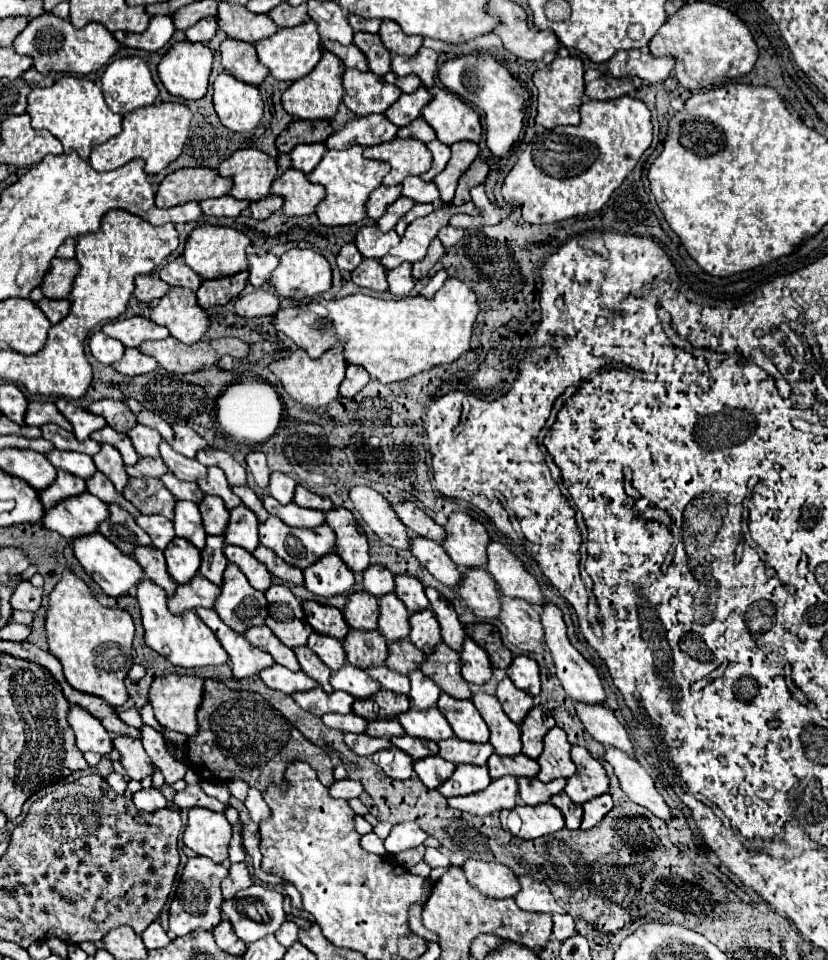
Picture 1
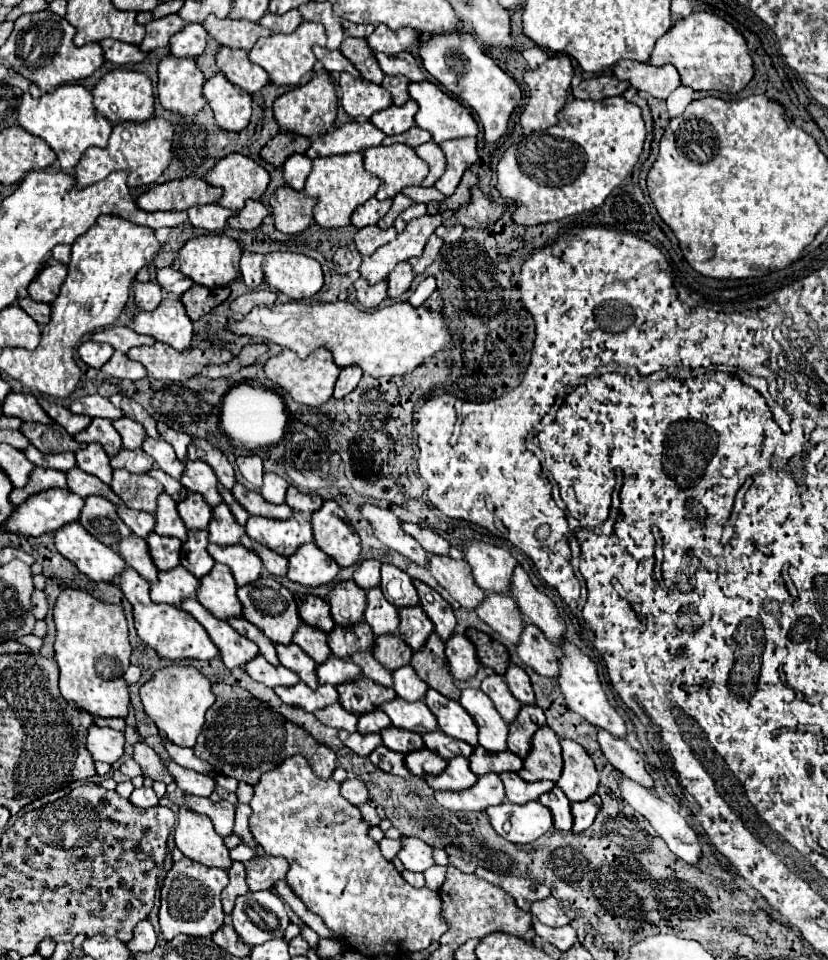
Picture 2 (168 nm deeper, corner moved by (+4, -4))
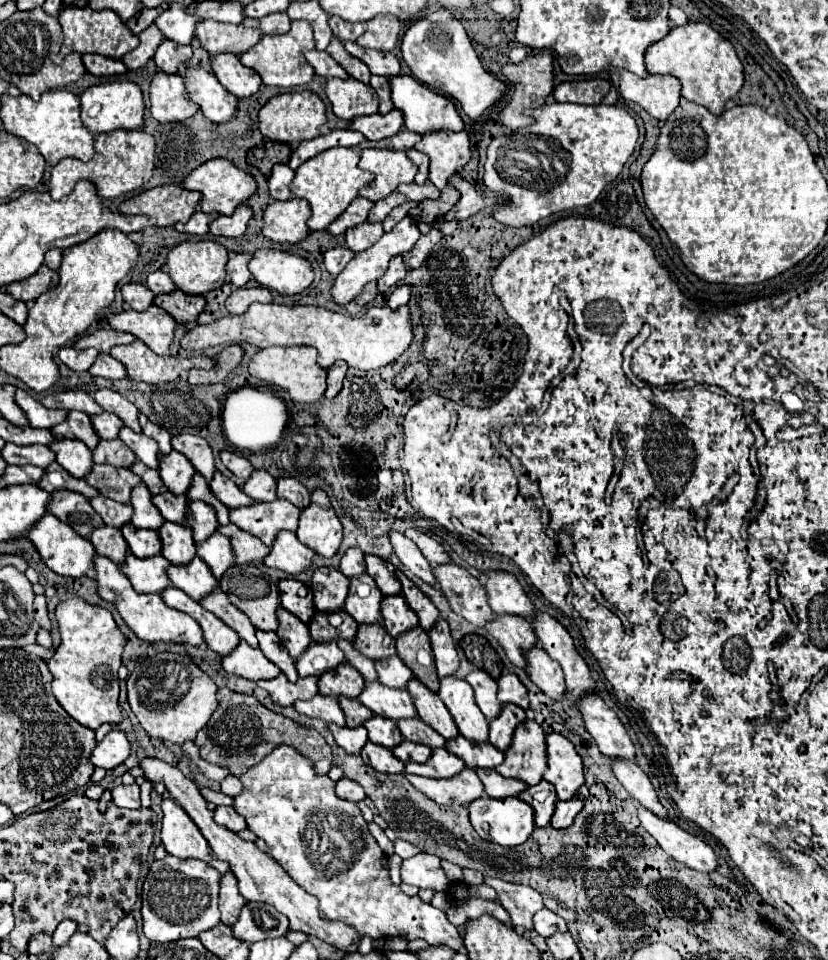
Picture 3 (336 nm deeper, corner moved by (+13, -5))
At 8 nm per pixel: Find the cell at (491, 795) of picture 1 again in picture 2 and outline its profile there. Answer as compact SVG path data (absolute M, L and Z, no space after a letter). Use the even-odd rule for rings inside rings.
M485 774L479 776L475 786L471 790L453 792L453 790L441 790L435 792L435 800L447 808L447 810L461 810L461 812L481 812L489 806L505 802L505 790L503 782L497 774Z

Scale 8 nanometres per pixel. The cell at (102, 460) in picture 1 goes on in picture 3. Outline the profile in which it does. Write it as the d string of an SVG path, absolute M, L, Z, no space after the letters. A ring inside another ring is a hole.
M58 439L50 445L50 449L56 453L56 461L78 479L84 479L94 467L92 451L84 443L72 439Z

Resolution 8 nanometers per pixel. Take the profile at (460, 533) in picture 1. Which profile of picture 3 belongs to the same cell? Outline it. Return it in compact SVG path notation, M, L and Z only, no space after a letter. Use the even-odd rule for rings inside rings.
M500 569L486 571L486 595L494 613L514 613L530 619L534 613L532 601L526 597L518 579Z

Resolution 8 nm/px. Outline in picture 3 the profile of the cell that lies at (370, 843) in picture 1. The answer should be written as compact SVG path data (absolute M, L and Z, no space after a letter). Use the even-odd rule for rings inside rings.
M396 839L396 841L394 841L394 853L400 855L402 859L408 859L410 855L420 853L420 849L414 847L414 845L410 845L410 843L406 843L406 841L402 841L402 839Z

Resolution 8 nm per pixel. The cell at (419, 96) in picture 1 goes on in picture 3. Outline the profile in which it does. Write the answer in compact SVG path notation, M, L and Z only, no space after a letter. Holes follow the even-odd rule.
M392 109L390 113L374 113L366 117L356 117L350 129L360 131L370 141L380 141L396 135L404 127L404 113L400 109Z

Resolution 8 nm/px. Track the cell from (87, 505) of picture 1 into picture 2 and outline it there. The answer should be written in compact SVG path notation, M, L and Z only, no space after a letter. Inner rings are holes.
M43 490L43 494L33 494L11 512L11 518L3 524L9 534L41 536L53 532L67 522L79 520L83 508L83 498L71 494L69 490Z

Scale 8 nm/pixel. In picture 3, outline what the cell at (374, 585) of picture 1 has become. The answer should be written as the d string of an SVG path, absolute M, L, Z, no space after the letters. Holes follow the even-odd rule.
M348 549L346 555L340 561L340 571L348 577L348 579L356 579L366 571L366 563L364 563L364 553L360 549Z

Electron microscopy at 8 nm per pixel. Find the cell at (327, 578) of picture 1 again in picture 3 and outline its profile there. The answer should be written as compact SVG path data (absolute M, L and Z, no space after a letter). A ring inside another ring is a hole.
M282 531L270 549L270 555L264 559L264 565L270 569L286 571L290 575L298 575L312 565L314 555L316 553L310 551L310 547L302 545L294 533Z

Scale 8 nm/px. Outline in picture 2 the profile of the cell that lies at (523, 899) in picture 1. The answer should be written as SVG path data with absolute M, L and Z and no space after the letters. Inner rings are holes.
M549 896L549 898L541 900L541 902L535 902L531 906L531 912L539 922L543 922L547 926L565 926L565 924L569 924L569 918L559 908L559 904L557 904L557 900L553 896Z

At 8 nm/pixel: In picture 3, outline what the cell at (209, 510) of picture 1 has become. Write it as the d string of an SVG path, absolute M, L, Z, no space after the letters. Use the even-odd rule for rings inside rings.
M162 491L152 497L152 503L158 507L162 517L172 523L184 523L188 515L188 497L174 495L170 491Z

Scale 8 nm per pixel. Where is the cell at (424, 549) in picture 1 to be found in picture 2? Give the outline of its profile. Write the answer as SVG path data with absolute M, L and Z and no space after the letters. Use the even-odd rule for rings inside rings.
M429 556L429 572L435 576L435 580L467 610L475 610L483 598L487 596L477 584L475 578L471 578L471 568L467 566L465 560L453 560L449 556Z

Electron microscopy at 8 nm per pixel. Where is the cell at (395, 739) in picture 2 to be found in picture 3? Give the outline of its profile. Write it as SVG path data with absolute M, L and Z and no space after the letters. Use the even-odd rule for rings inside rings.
M372 717L370 721L364 723L364 727L368 729L368 739L376 745L382 745L382 747L388 747L388 749L394 749L396 745L400 745L404 739L402 739L402 733L398 731L398 725L390 719L378 719L378 717Z

